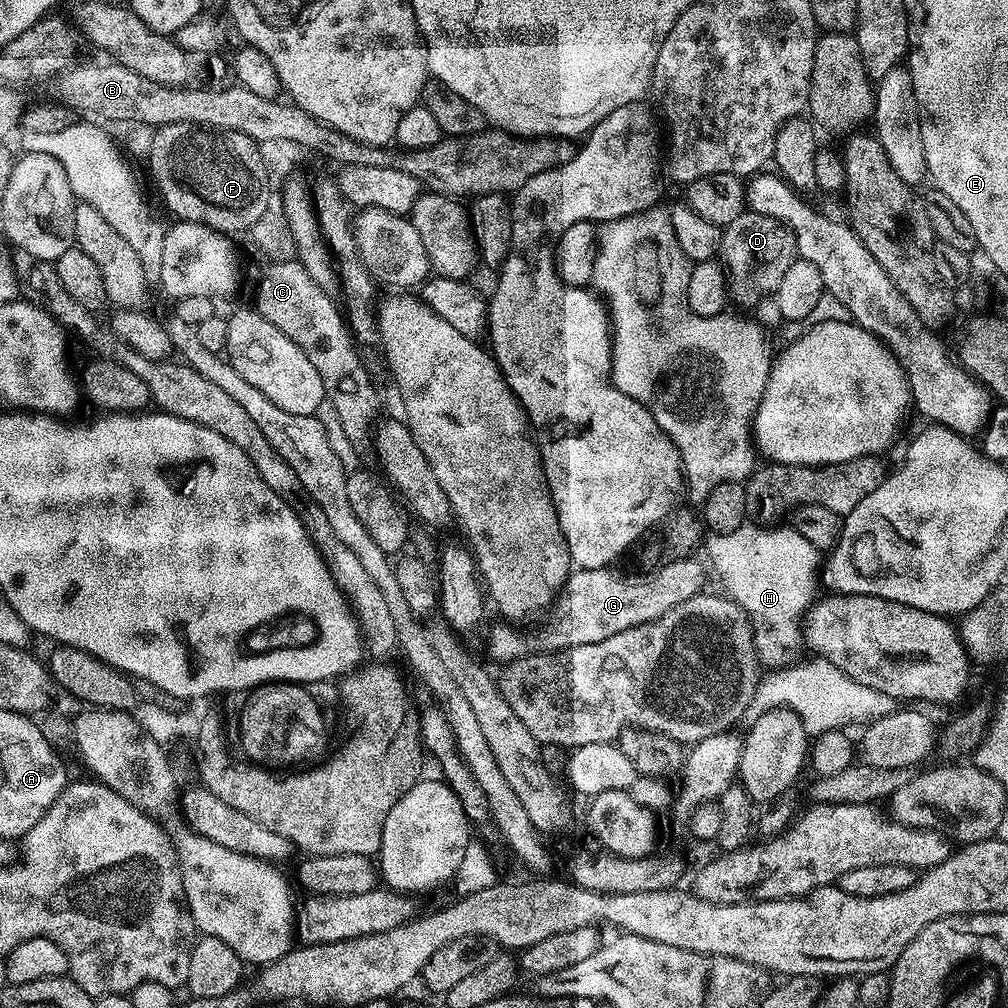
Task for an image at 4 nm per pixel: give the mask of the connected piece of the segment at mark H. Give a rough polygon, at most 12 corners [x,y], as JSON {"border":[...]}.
{"border":[[791,526],[713,532],[706,560],[764,670],[806,648],[818,549]]}

